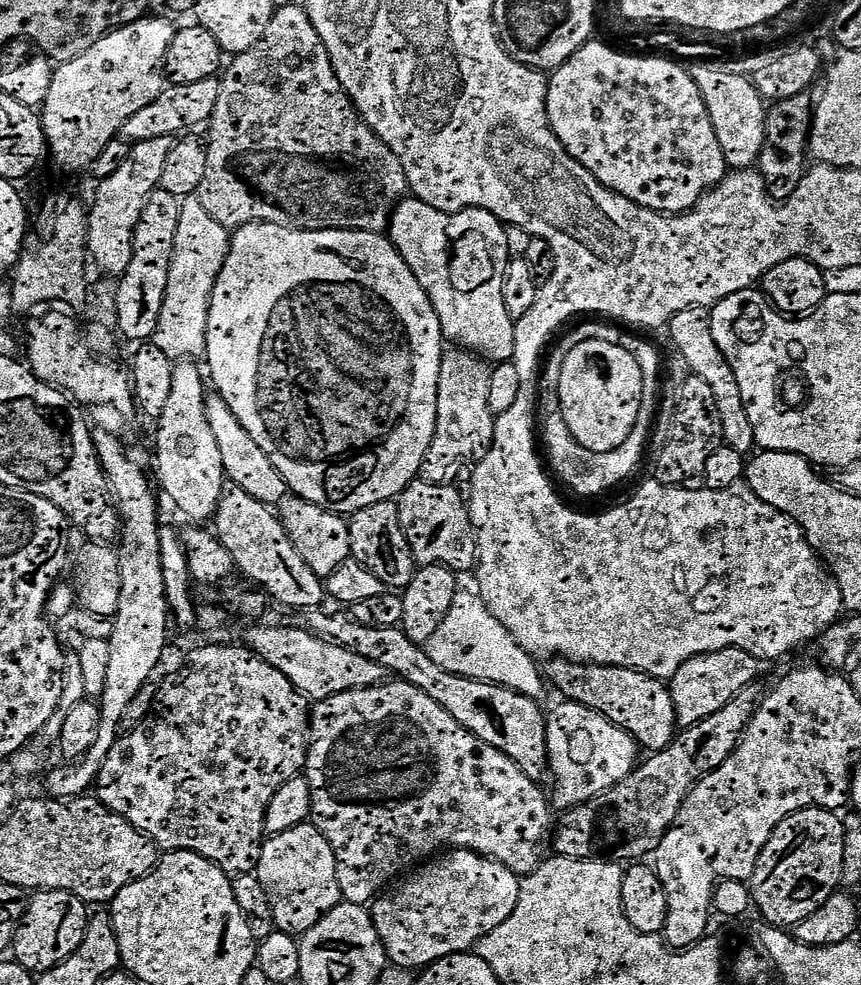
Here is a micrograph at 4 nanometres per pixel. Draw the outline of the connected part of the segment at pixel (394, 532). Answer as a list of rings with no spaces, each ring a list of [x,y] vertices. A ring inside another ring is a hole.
[[[393,501],[378,502],[374,506],[366,506],[361,512],[351,513],[348,529],[351,559],[362,562],[362,566],[366,566],[370,574],[378,574],[378,578],[382,578],[389,589],[403,590],[412,581],[412,547],[400,525],[400,509]]]

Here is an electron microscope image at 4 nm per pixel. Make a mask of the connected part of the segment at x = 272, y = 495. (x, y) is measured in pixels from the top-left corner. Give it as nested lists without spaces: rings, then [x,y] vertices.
[[[215,390],[205,395],[204,405],[206,406],[206,418],[210,422],[210,430],[214,430],[214,438],[218,438],[218,451],[222,453],[225,477],[235,487],[258,498],[262,503],[269,506],[279,505],[280,501],[289,495],[289,491],[288,483],[282,478],[282,474],[278,474],[274,462],[270,462],[270,458],[258,446],[258,442],[254,442],[254,438],[246,434],[242,422],[234,418],[234,410],[226,406],[226,402]]]

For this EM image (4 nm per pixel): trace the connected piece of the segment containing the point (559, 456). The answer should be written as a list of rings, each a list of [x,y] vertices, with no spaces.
[[[604,322],[600,328],[588,328],[588,332],[592,332],[593,340],[605,340],[606,342],[614,342],[618,346],[622,346],[630,354],[634,354],[637,362],[642,362],[642,374],[646,374],[646,391],[642,398],[642,406],[638,410],[638,422],[634,422],[634,430],[630,430],[630,438],[626,438],[626,442],[622,442],[622,446],[618,446],[618,450],[610,450],[609,452],[595,452],[594,450],[586,450],[586,446],[582,446],[577,442],[570,430],[566,426],[566,422],[560,414],[553,414],[542,420],[542,444],[548,447],[548,456],[546,452],[546,460],[550,465],[551,471],[560,475],[560,480],[564,484],[569,484],[574,491],[580,496],[600,496],[603,492],[608,492],[611,488],[619,486],[623,480],[628,480],[636,472],[636,467],[640,464],[640,459],[644,456],[644,447],[648,444],[648,431],[652,428],[652,419],[656,416],[656,407],[660,404],[660,352],[648,340],[643,340],[640,336],[635,336],[635,331],[629,330],[624,326],[617,326],[612,322]]]

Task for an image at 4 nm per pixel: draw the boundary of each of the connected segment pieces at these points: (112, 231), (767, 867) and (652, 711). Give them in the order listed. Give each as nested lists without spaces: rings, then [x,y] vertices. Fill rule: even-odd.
[[[166,136],[154,138],[150,142],[132,144],[126,162],[122,162],[122,166],[118,166],[118,170],[114,170],[114,174],[110,174],[110,178],[99,181],[100,189],[96,192],[96,201],[93,202],[92,208],[90,204],[88,212],[88,259],[95,271],[97,268],[102,275],[113,276],[113,278],[119,278],[126,274],[132,257],[132,239],[136,233],[140,215],[150,194],[160,188],[162,170],[166,166],[166,156],[170,154],[173,143],[173,137]]]
[[[803,808],[770,834],[750,887],[753,905],[772,926],[794,926],[836,895],[844,879],[844,820],[827,808]]]
[[[576,666],[572,668],[564,668],[560,672],[560,680],[565,684],[564,692],[568,695],[565,697],[569,701],[584,704],[587,708],[595,708],[596,711],[602,712],[607,720],[613,720],[629,736],[635,736],[637,745],[641,749],[648,748],[649,753],[661,752],[671,746],[678,735],[678,725],[672,689],[665,681],[647,676],[645,672],[636,672],[633,668],[606,668],[603,666]]]

